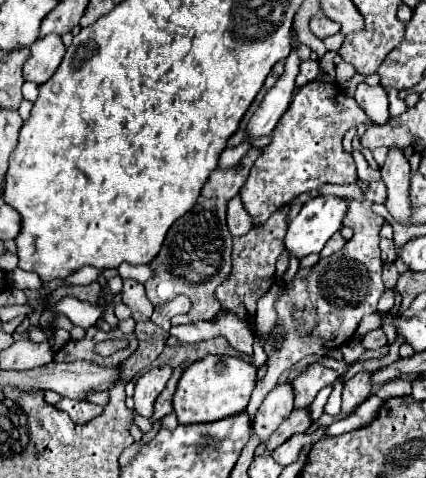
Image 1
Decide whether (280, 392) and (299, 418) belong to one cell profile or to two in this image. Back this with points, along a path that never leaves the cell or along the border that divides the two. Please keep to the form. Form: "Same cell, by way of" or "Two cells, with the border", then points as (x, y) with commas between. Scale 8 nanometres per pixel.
Two cells, with the border (266, 443), (272, 436), (272, 433), (290, 416), (290, 413), (295, 408)

